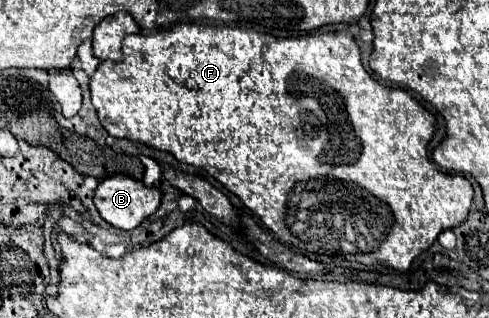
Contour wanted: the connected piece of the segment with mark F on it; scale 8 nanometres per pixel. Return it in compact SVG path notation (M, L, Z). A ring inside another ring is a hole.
M178 24L158 34L130 34L122 42L122 62L100 62L90 80L92 104L98 112L100 124L114 138L128 138L150 148L170 152L176 160L192 164L214 176L228 192L236 194L244 206L260 216L260 220L286 244L326 256L340 256L350 262L376 264L384 262L396 270L408 270L412 260L426 250L442 230L454 228L468 216L472 204L472 186L464 176L444 174L428 158L428 142L434 134L434 116L420 106L406 90L384 86L376 82L360 62L360 50L348 32L322 32L300 38L274 38L270 34L204 24Z

